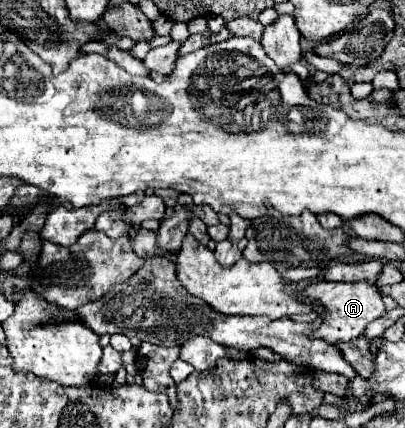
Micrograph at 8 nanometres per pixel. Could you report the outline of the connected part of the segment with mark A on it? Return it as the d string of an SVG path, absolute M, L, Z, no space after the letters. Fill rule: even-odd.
M319 281L319 283L311 283L305 289L305 295L319 303L325 311L323 311L323 325L311 335L311 337L321 337L329 343L337 343L337 341L351 341L355 337L363 335L363 329L367 329L367 325L379 317L383 317L383 313L387 311L383 301L381 301L381 293L375 285L367 283L367 281L357 281L357 283L329 283L329 281Z

